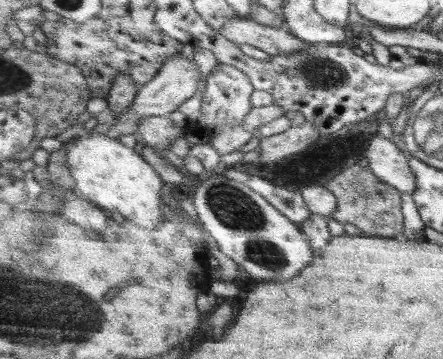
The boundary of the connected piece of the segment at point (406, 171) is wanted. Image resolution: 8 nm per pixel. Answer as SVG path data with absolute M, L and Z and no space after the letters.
M375 134L365 155L370 160L368 166L383 181L412 196L418 192L418 174L412 169L411 160L390 137Z

